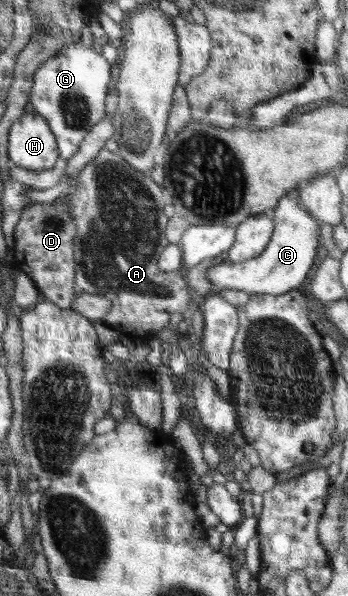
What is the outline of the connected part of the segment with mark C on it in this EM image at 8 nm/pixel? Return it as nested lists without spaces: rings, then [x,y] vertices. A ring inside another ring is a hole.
[[[300,186],[287,196],[283,196],[279,204],[271,211],[272,217],[276,220],[276,228],[264,252],[239,263],[224,260],[206,270],[206,278],[211,282],[214,290],[233,288],[234,290],[245,290],[251,295],[280,295],[300,286],[300,282],[308,276],[314,264],[320,234],[318,234],[319,220],[301,205],[299,190]]]

